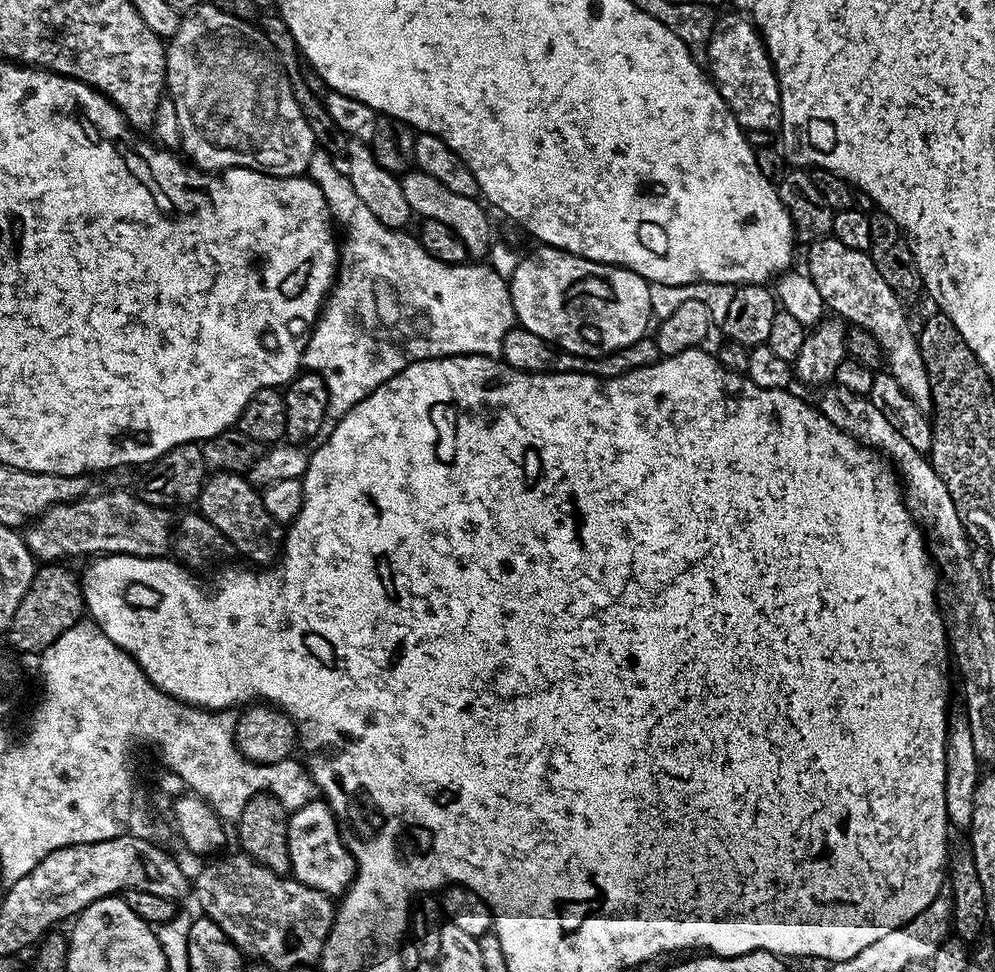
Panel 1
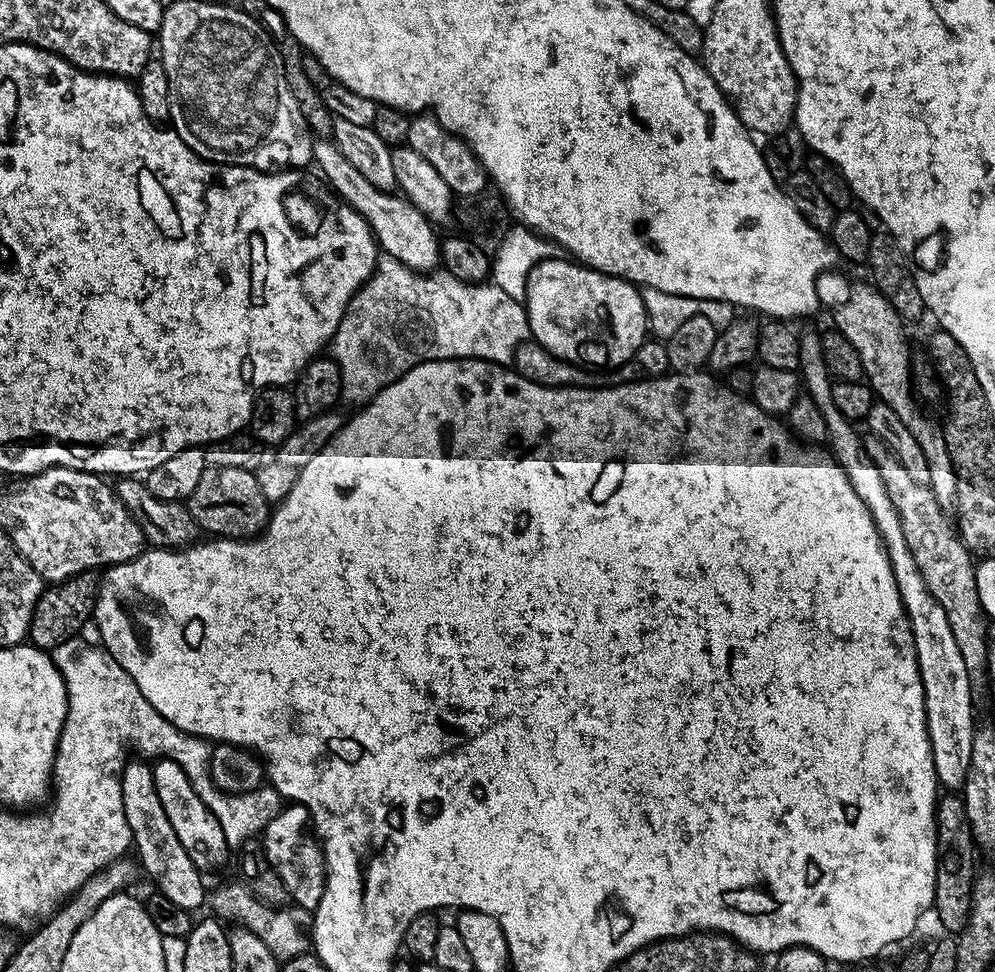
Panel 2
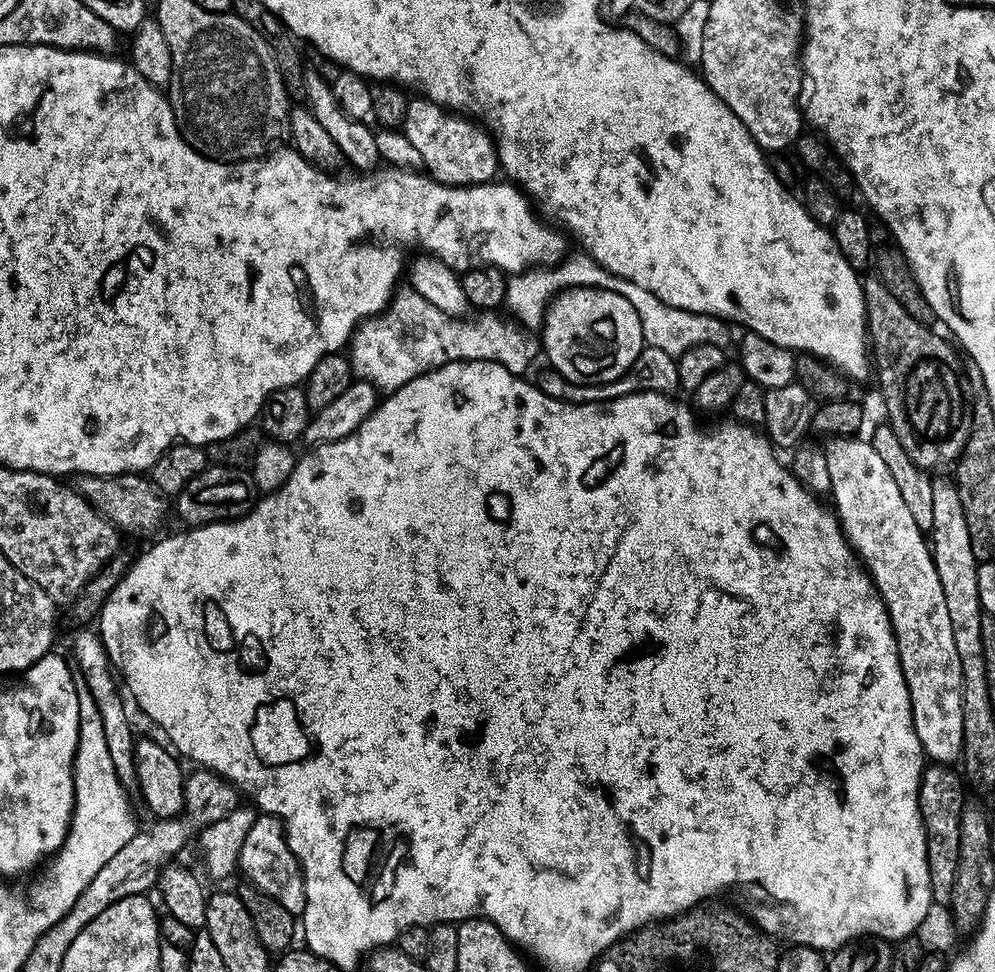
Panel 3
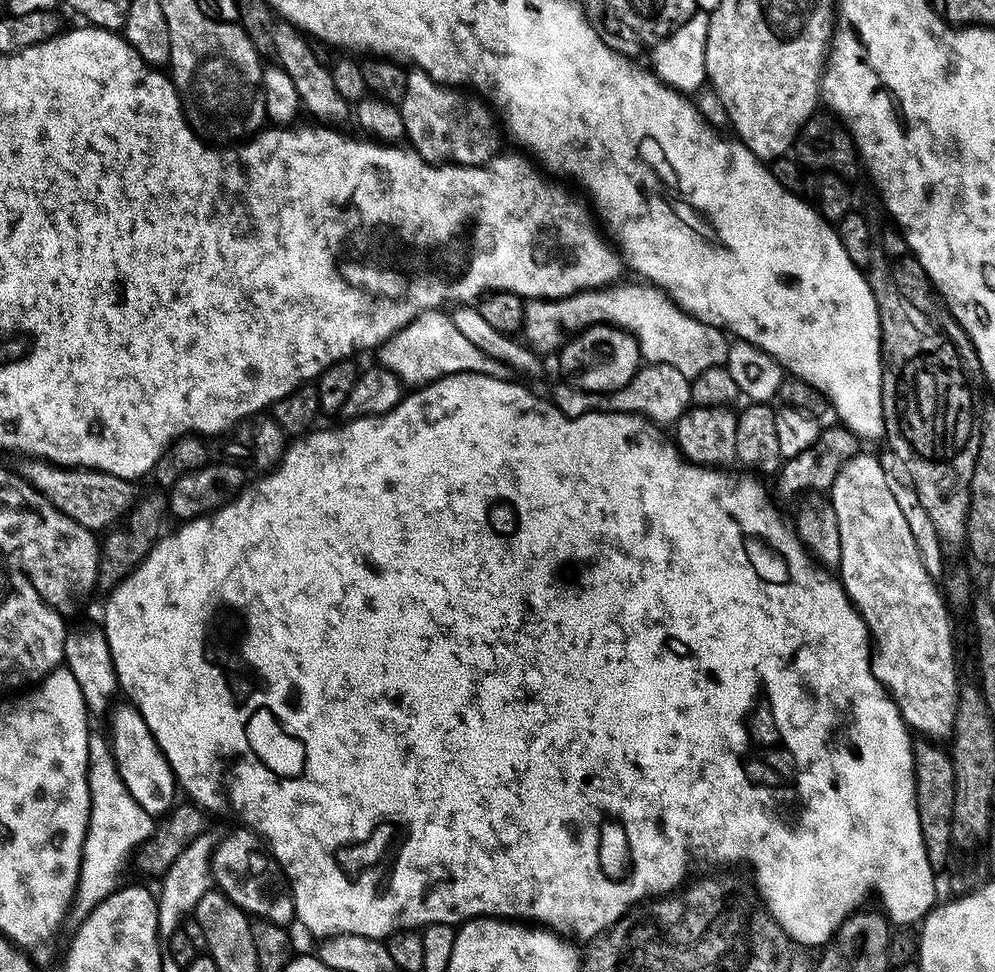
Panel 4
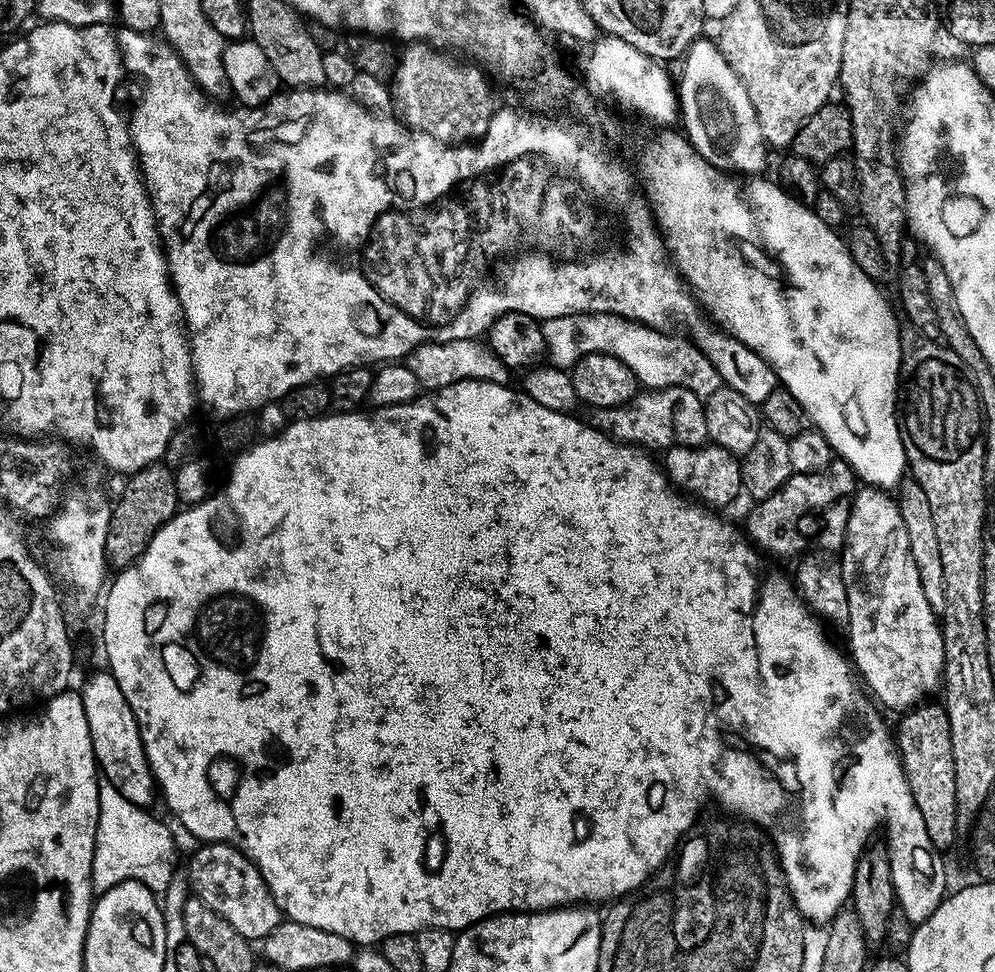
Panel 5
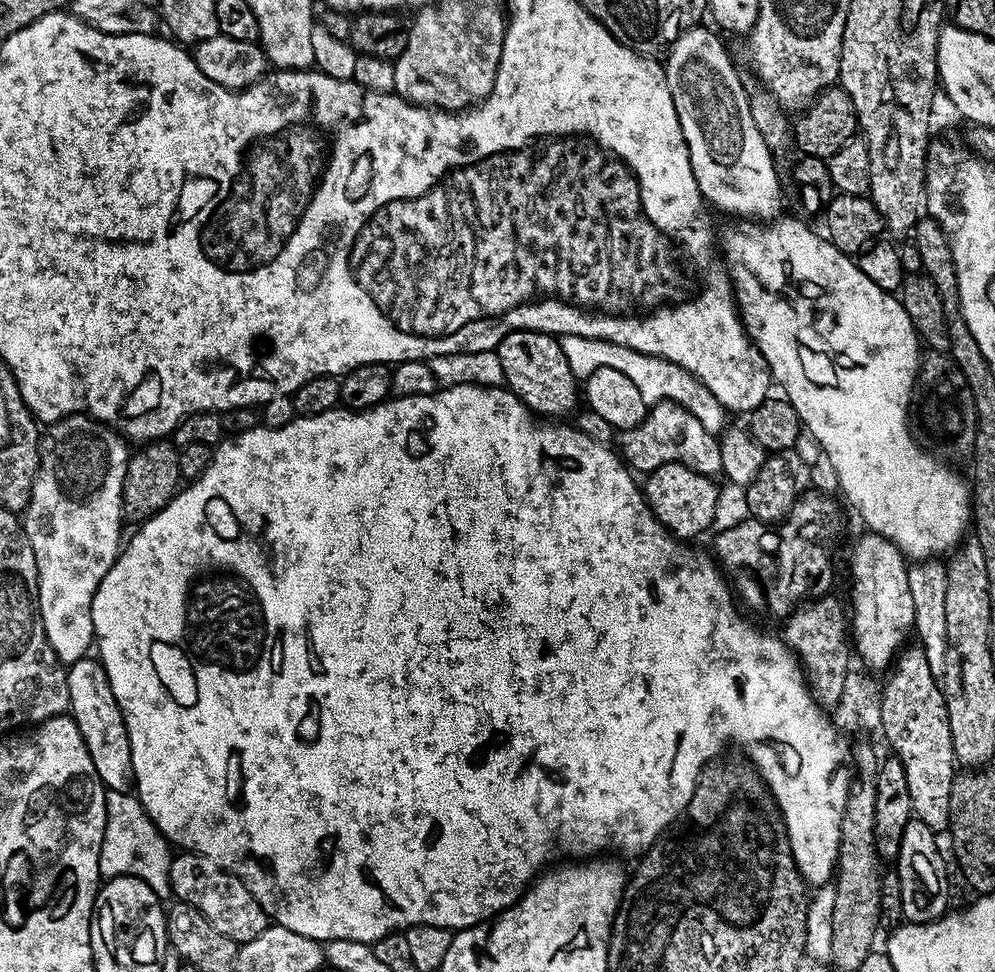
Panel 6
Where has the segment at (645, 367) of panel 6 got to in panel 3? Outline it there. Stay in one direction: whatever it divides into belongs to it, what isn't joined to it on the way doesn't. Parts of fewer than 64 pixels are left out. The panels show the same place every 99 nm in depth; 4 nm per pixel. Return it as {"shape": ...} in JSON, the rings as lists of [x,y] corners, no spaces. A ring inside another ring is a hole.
{"shape":[[[587,254],[579,255],[569,255],[555,266],[533,266],[527,272],[509,275],[504,304],[512,311],[509,312],[511,319],[529,330],[536,330],[543,325],[544,314],[548,311],[548,305],[551,304],[553,296],[570,288],[605,288],[622,294],[628,299],[630,306],[638,310],[638,318],[642,322],[642,334],[647,346],[666,348],[670,355],[677,358],[686,350],[693,348],[695,344],[713,344],[723,349],[729,347],[733,329],[725,321],[719,320],[716,316],[694,314],[681,308],[667,309],[668,321],[660,320],[662,305],[658,298],[654,298],[654,294],[650,294],[650,290],[642,290],[642,286],[634,286],[634,282],[610,274]]]}

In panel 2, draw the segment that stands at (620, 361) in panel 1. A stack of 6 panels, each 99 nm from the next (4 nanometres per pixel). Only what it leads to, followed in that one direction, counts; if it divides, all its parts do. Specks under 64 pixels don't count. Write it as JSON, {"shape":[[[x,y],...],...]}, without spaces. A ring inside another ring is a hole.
{"shape":[[[645,339],[644,344],[638,346],[636,355],[632,359],[611,370],[589,370],[579,364],[571,364],[554,354],[550,354],[550,350],[546,350],[541,344],[535,342],[520,344],[514,354],[512,364],[514,371],[522,378],[526,378],[535,384],[541,384],[543,388],[598,388],[601,385],[609,388],[615,384],[629,384],[635,380],[663,376],[669,371],[667,343],[660,341],[659,344],[658,341],[652,339]]]}

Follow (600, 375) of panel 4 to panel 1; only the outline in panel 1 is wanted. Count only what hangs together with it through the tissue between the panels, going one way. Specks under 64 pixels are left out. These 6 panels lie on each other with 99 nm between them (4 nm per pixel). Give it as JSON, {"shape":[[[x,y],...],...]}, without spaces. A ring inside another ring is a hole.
{"shape":[[[536,246],[529,256],[521,255],[516,261],[514,274],[507,277],[507,282],[519,327],[530,330],[530,334],[538,334],[538,338],[548,341],[559,351],[575,356],[599,358],[622,350],[645,339],[648,320],[653,319],[647,280],[634,274],[634,270],[619,268],[616,264],[594,262],[561,248]]]}

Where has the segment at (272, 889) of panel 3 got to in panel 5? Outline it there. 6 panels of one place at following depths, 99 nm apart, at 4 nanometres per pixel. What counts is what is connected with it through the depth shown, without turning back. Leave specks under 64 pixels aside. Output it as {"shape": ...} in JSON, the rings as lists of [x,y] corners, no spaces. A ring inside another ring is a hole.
{"shape":[[[233,844],[199,845],[200,849],[188,860],[186,879],[191,895],[200,900],[214,914],[226,918],[242,938],[262,942],[282,922],[280,907],[274,902],[262,874],[254,861],[249,860]]]}

